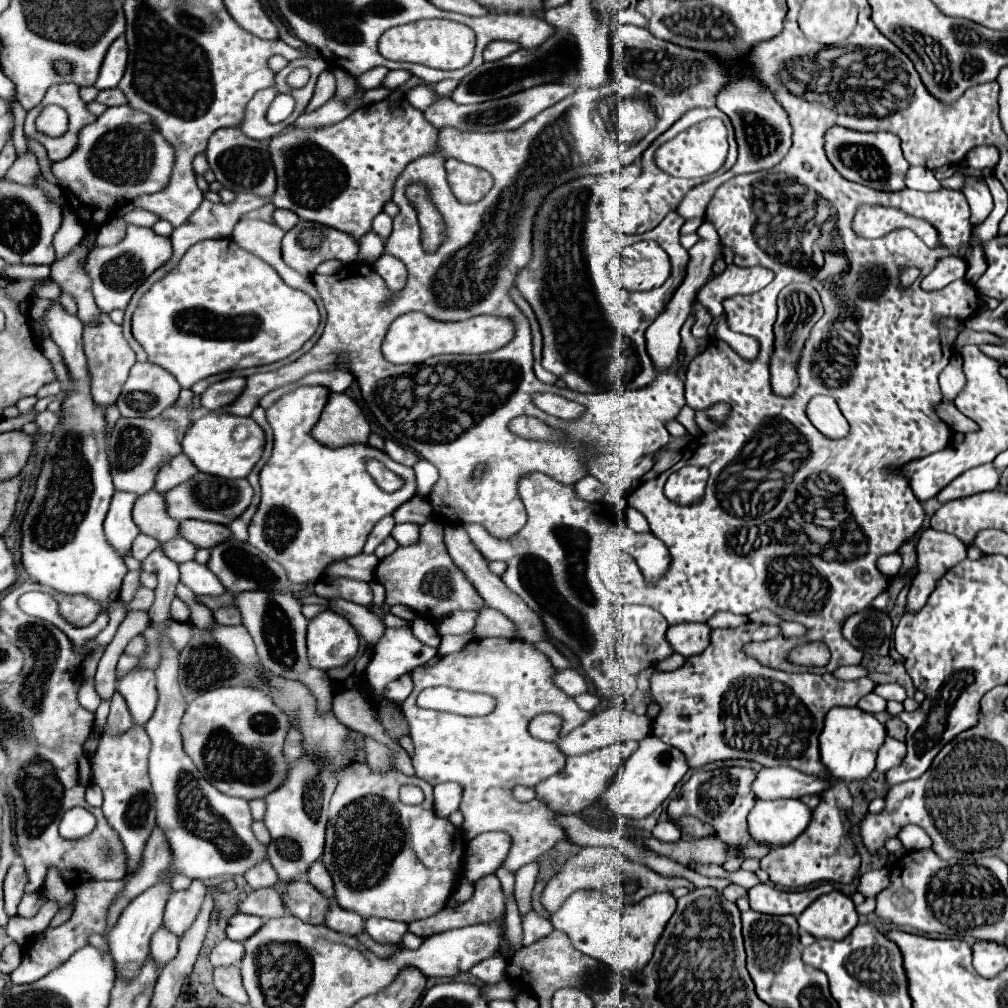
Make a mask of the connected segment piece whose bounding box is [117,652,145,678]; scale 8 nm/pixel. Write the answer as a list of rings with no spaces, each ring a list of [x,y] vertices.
[[[123,652],[121,658],[119,658],[119,662],[117,662],[117,678],[121,678],[123,674],[127,674],[131,668],[135,668],[143,656],[145,654],[141,654],[141,656],[129,656],[129,654]]]

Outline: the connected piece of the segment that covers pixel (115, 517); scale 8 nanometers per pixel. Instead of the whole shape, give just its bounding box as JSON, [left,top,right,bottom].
[105,492,139,558]

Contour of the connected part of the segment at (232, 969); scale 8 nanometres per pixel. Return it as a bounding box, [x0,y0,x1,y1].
[213,966,249,1004]

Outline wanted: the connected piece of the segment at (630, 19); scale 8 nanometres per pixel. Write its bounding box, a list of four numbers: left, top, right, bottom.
[611,10,645,26]

